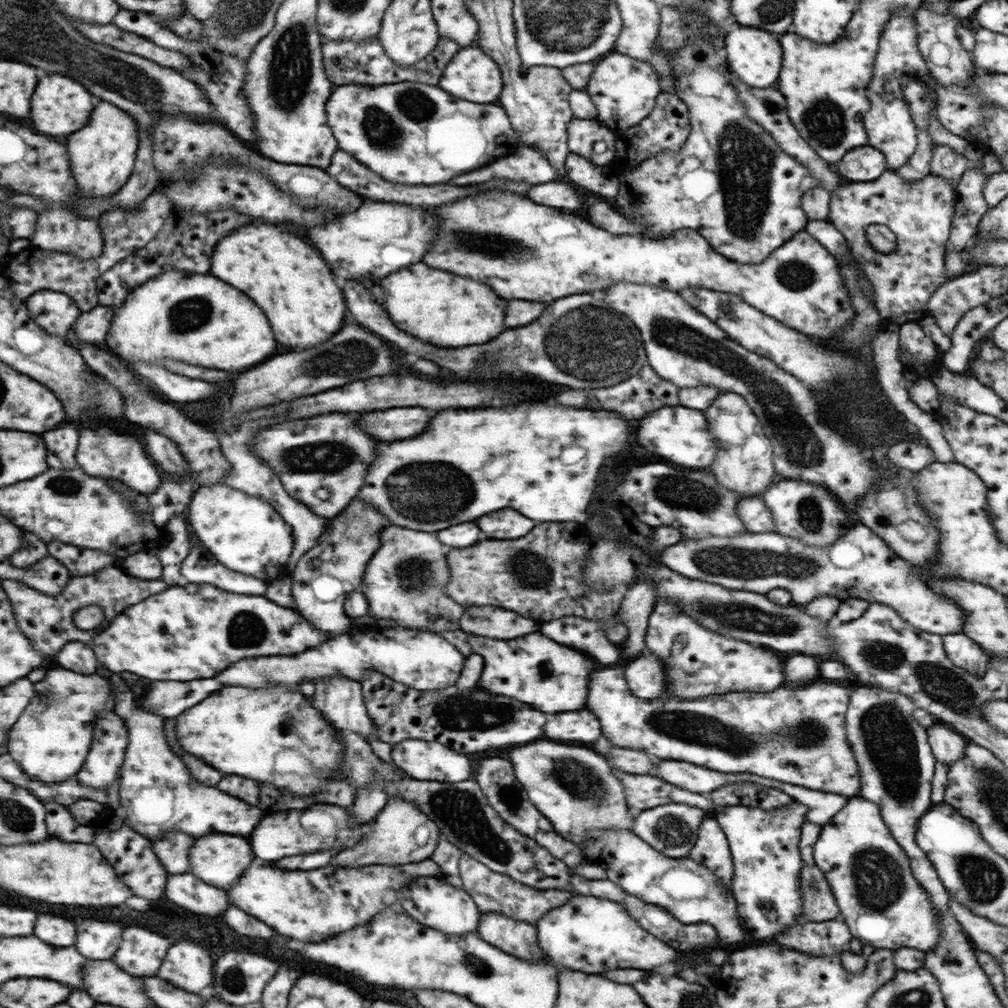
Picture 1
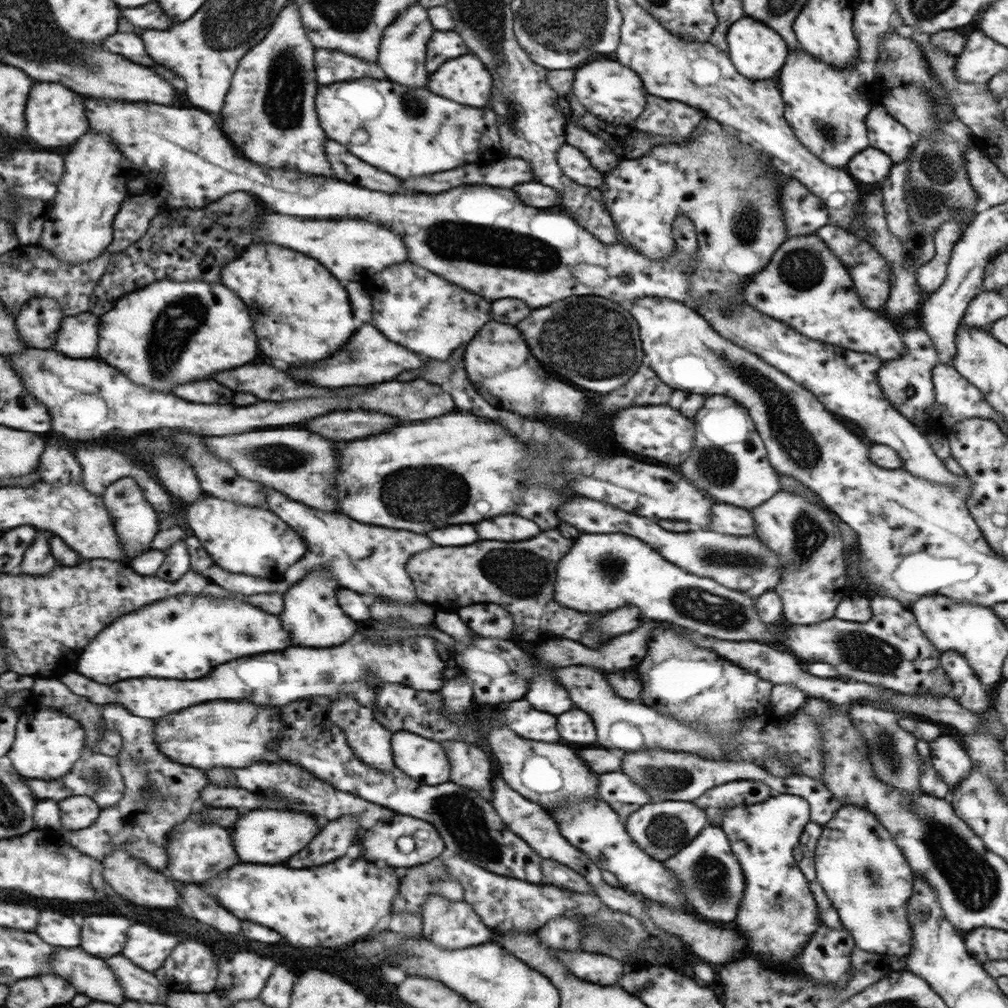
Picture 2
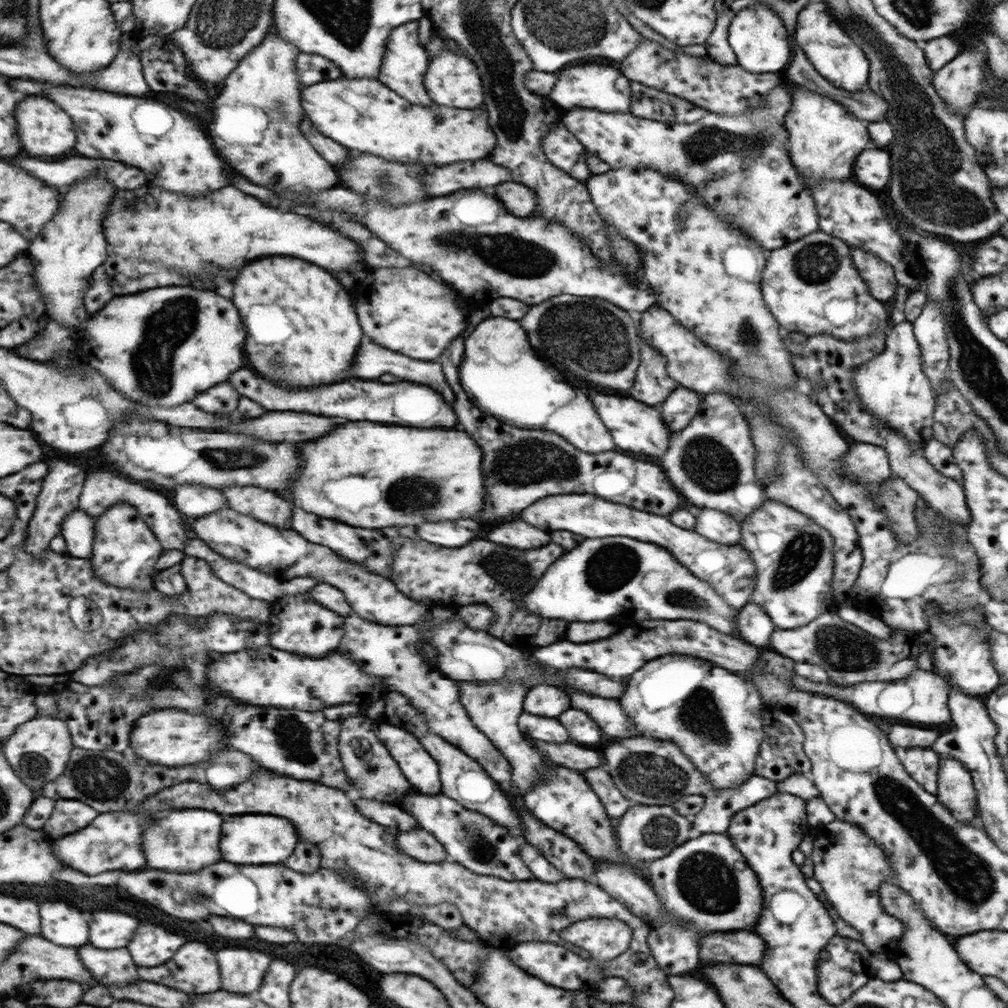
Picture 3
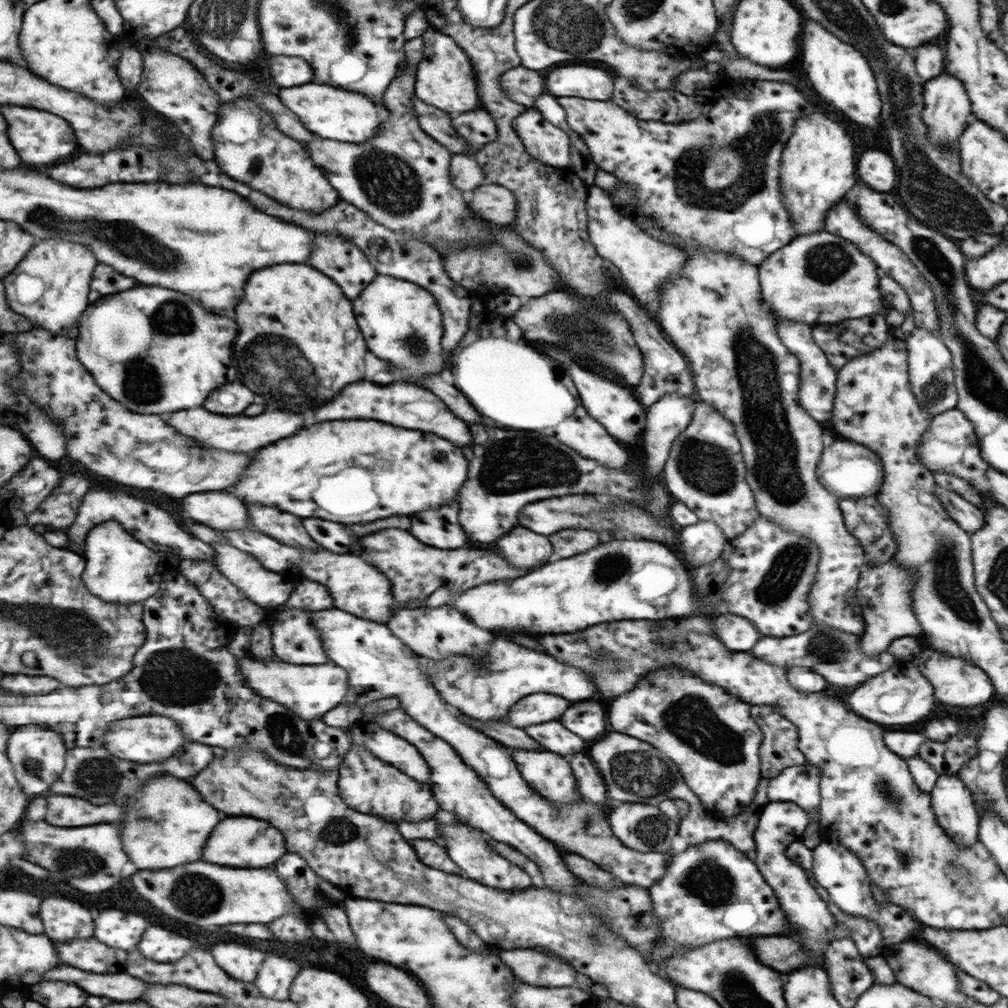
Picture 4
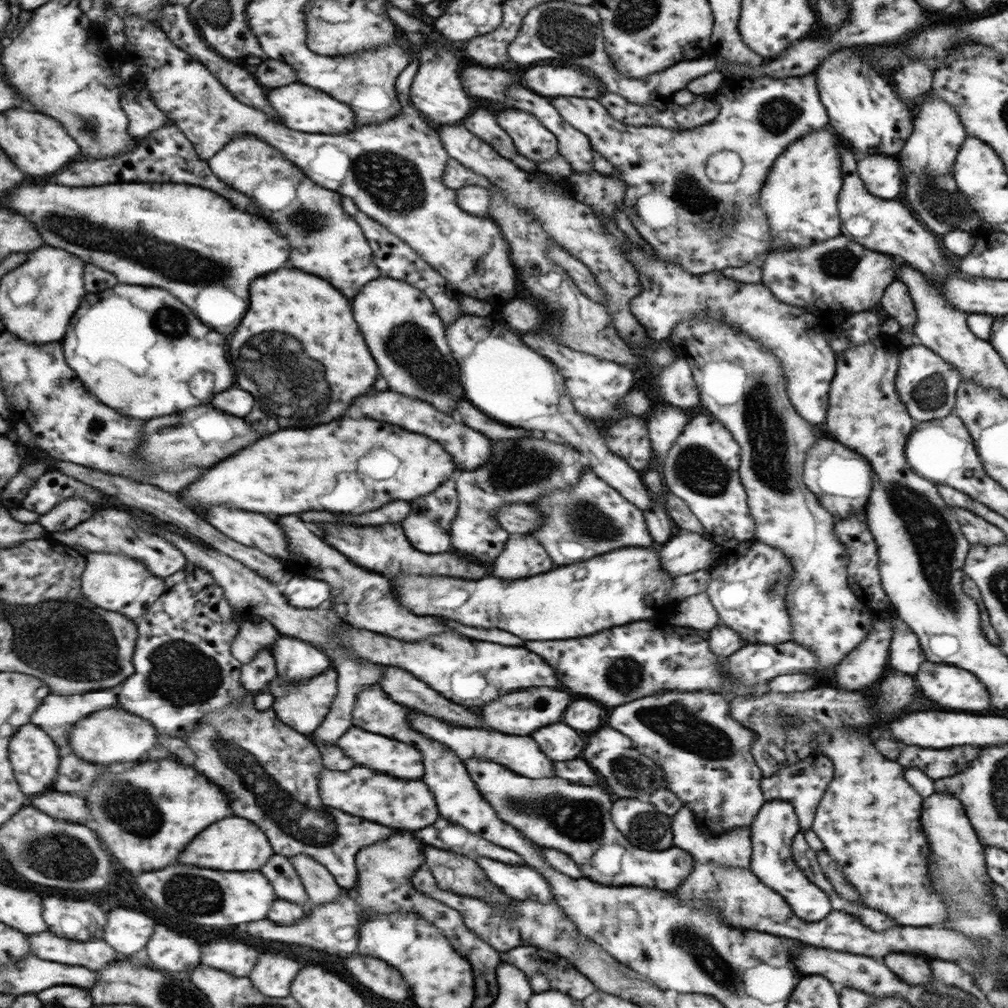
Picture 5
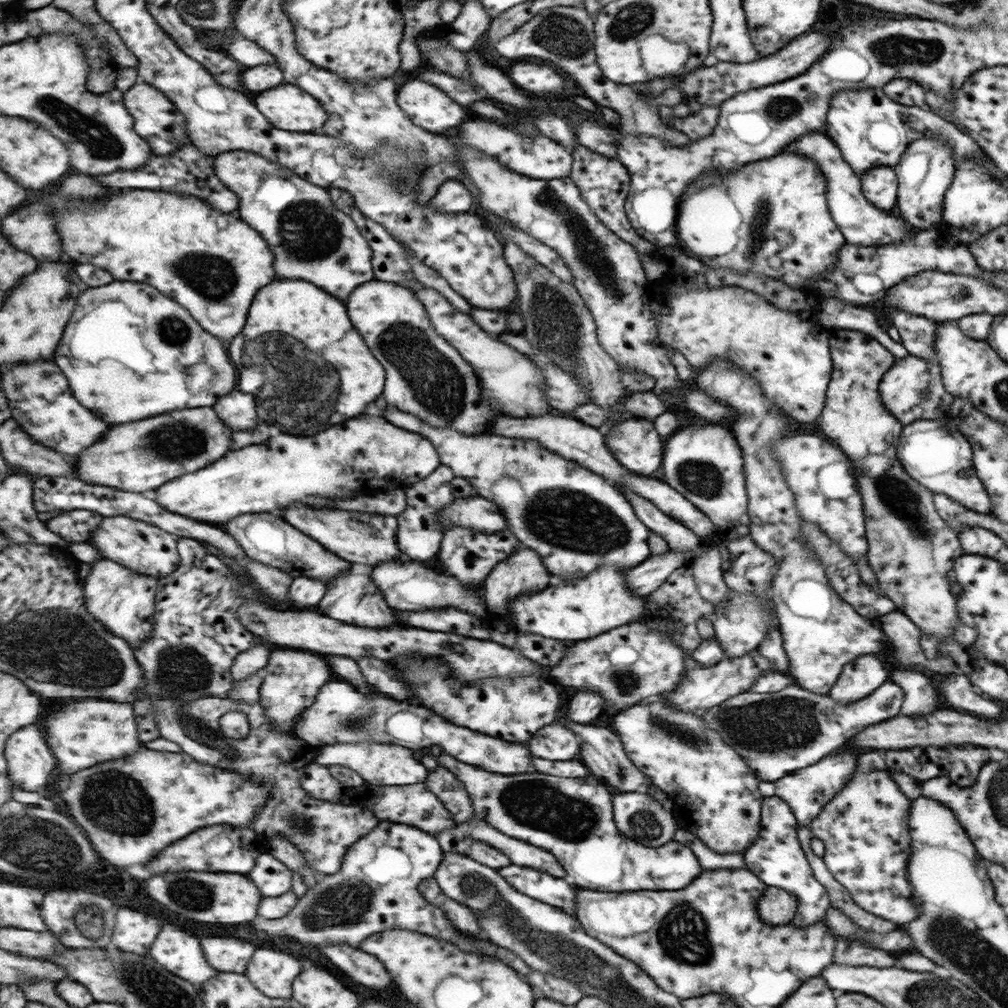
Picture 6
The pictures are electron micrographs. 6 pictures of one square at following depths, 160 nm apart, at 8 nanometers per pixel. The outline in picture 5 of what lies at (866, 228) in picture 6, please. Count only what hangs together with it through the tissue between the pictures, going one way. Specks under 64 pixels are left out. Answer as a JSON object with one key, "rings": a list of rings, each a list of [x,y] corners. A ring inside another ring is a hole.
{"rings":[[[841,148],[840,160],[843,171],[843,186],[837,196],[840,220],[843,222],[847,218],[851,218],[851,216],[863,216],[863,218],[867,218],[871,222],[871,232],[865,238],[861,238],[861,240],[859,238],[851,239],[875,252],[900,257],[903,262],[918,270],[930,282],[943,282],[941,278],[943,278],[943,274],[949,272],[949,266],[945,262],[945,254],[941,256],[941,252],[939,252],[939,244],[937,244],[935,234],[925,230],[917,222],[913,212],[909,212],[909,208],[905,208],[897,200],[877,198],[865,190],[856,171],[855,152],[851,154],[851,152]]]}

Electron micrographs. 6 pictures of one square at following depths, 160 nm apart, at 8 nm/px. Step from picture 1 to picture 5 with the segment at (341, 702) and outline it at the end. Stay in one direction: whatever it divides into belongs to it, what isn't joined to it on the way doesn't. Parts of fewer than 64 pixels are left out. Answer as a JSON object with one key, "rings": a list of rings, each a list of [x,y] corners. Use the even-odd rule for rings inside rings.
{"rings":[[[353,766],[345,772],[325,770],[320,778],[320,795],[325,805],[341,809],[365,821],[405,831],[420,831],[440,819],[435,806],[436,799],[431,796],[428,785],[419,782],[405,782],[393,776],[381,776],[369,768]]]}

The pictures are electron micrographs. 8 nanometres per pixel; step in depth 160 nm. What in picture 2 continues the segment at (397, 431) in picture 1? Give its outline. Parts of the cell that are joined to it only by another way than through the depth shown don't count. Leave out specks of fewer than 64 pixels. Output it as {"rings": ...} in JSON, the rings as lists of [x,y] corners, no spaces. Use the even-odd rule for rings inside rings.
{"rings":[[[353,410],[353,412],[331,412],[301,422],[299,425],[303,428],[313,428],[313,432],[321,432],[321,436],[335,440],[355,440],[355,438],[379,434],[383,428],[399,426],[399,422],[377,412]]]}

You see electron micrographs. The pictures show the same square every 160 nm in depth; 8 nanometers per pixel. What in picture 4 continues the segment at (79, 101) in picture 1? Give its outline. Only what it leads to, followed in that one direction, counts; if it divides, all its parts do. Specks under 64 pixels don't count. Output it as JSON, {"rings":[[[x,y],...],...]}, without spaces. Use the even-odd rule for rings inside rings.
{"rings":[[[5,106],[5,118],[9,120],[9,136],[13,136],[13,146],[25,164],[31,166],[51,166],[63,162],[63,158],[72,158],[79,155],[81,146],[70,122],[57,113],[45,112],[45,109],[29,108],[27,106]]]}

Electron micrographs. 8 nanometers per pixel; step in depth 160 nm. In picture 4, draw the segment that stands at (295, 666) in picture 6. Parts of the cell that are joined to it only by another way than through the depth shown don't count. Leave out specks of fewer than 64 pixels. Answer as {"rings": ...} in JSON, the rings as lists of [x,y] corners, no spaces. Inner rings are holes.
{"rings":[[[282,608],[276,611],[277,618],[273,618],[272,643],[276,656],[280,660],[285,660],[291,664],[325,664],[331,662],[328,653],[324,649],[324,639],[320,632],[315,630],[316,626],[311,626],[311,614],[299,608]]]}

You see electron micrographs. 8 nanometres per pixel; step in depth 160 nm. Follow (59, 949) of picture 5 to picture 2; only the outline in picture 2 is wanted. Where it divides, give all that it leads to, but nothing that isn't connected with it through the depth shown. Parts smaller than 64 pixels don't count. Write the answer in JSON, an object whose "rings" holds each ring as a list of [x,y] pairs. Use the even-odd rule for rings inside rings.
{"rings":[[[109,956],[105,960],[109,960],[109,966],[117,974],[117,980],[121,980],[120,985],[125,988],[125,996],[129,999],[166,1005],[166,998],[171,992],[155,974],[135,966],[125,956]]]}

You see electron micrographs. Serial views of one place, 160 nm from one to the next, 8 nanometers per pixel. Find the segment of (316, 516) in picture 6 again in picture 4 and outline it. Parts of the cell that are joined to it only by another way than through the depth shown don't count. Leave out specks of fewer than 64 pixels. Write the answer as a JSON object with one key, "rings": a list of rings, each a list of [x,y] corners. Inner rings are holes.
{"rings":[[[379,530],[369,540],[365,540],[365,552],[361,552],[369,564],[377,564],[377,570],[385,572],[389,580],[393,580],[393,594],[397,592],[397,601],[404,607],[409,600],[423,600],[429,596],[439,586],[447,586],[449,590],[467,590],[483,582],[497,582],[497,580],[509,580],[509,578],[519,578],[527,574],[527,570],[515,570],[509,568],[511,564],[505,562],[505,557],[499,552],[487,552],[487,550],[467,550],[467,548],[457,548],[457,550],[437,550],[429,548],[421,542],[417,542],[411,534],[403,530]]]}

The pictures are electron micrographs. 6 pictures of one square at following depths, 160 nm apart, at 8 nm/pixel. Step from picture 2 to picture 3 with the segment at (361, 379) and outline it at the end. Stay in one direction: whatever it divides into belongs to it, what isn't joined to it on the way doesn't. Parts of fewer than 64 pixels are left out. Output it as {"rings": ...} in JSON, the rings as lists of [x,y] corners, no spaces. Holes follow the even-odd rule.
{"rings":[[[361,340],[361,352],[357,352],[357,364],[353,364],[353,376],[373,380],[381,374],[391,374],[401,380],[425,384],[433,390],[437,390],[443,400],[451,406],[455,400],[449,386],[443,380],[442,368],[435,362],[417,362],[407,356],[395,354],[391,350],[385,350],[373,342]]]}

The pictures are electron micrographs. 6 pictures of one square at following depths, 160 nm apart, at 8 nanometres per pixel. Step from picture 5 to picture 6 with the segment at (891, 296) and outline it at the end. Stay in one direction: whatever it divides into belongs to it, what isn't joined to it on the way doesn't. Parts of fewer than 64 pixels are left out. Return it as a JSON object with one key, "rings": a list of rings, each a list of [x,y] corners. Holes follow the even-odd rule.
{"rings":[[[888,306],[887,310],[891,314],[893,327],[897,329],[901,338],[900,344],[905,347],[908,355],[936,362],[935,354],[933,354],[936,326],[934,321],[901,312],[900,308]]]}

